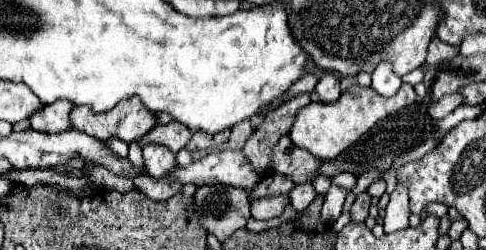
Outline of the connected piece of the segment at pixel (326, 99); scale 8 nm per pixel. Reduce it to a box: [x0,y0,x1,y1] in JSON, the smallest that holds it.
[316,73,342,103]

